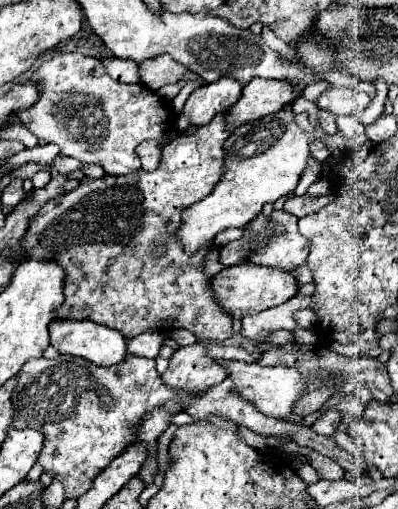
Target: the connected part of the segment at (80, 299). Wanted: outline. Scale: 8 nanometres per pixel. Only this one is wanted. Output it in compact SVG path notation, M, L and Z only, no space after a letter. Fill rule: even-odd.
M220 112L214 116L214 120L206 126L200 126L196 128L194 134L178 134L174 140L170 140L164 148L162 148L162 156L160 156L160 166L154 170L154 172L146 172L146 170L138 170L138 172L132 172L132 174L126 174L126 176L104 176L100 180L94 180L94 178L84 178L80 180L80 186L72 192L66 192L66 194L60 194L58 198L50 200L48 204L42 206L42 210L38 212L38 216L32 218L30 222L30 228L26 232L26 240L22 242L24 250L26 250L26 258L50 258L50 260L56 260L62 264L62 268L66 270L66 282L64 282L64 304L56 310L56 316L58 318L66 318L66 320L92 320L92 322L100 322L104 326L110 326L110 328L116 328L120 330L126 338L134 338L138 334L142 334L144 330L150 330L150 328L186 328L190 332L196 334L196 338L210 338L210 340L218 340L218 342L224 342L232 336L232 316L228 312L222 310L222 306L218 306L216 298L214 298L214 288L212 288L212 278L204 274L204 256L206 252L210 250L212 242L206 242L202 248L198 248L194 254L186 254L184 252L184 246L182 242L178 242L176 238L176 230L180 228L182 224L182 210L186 210L188 206L196 204L198 200L204 200L212 190L214 186L220 182L220 176L222 176L222 166L224 166L224 158L222 158L222 144L230 138L230 130L228 130L228 122L226 122L226 114L228 112ZM156 242L162 242L166 244L166 254L162 258L154 258L150 254L150 248L152 244Z

